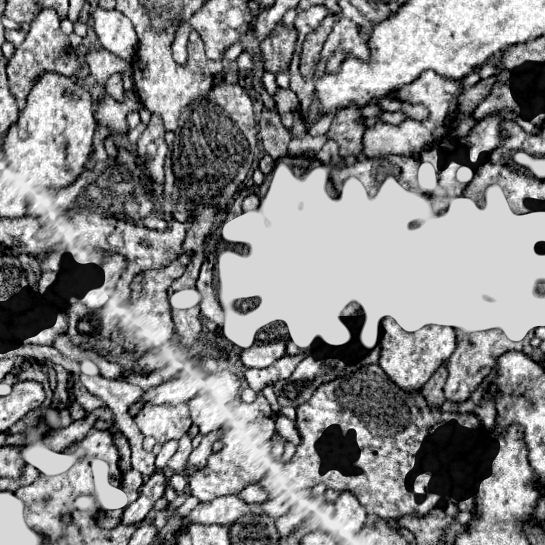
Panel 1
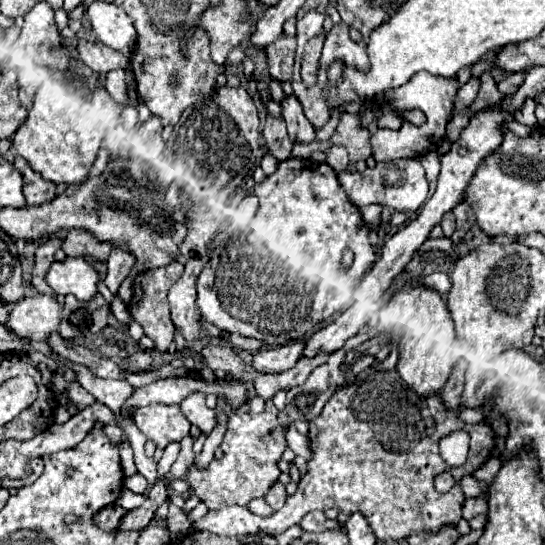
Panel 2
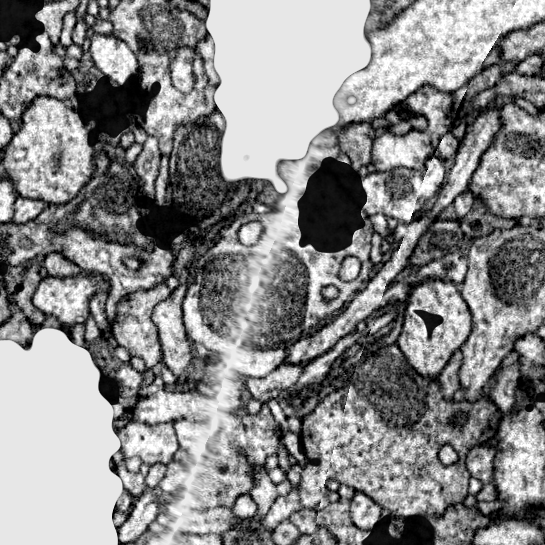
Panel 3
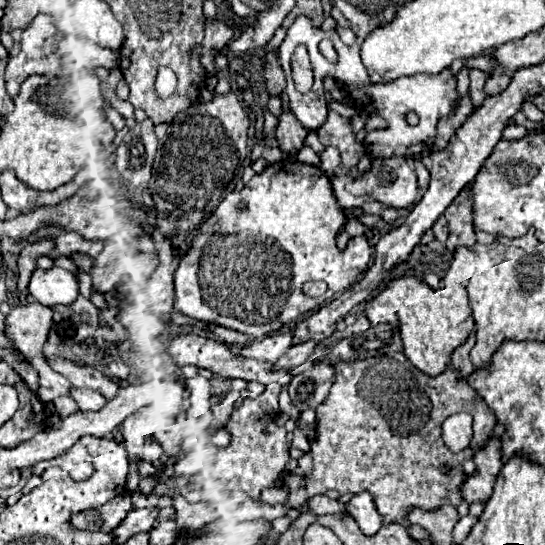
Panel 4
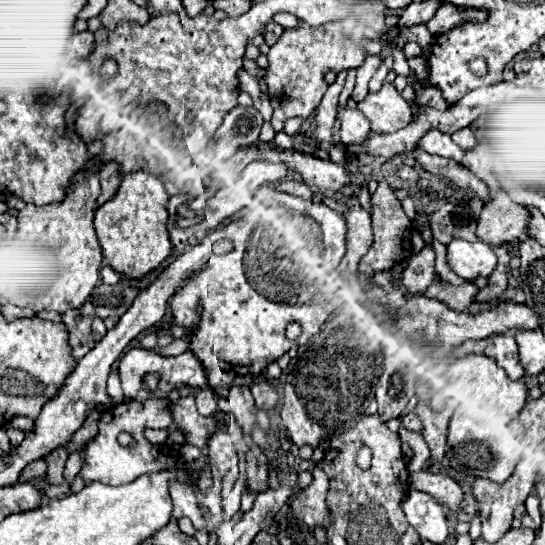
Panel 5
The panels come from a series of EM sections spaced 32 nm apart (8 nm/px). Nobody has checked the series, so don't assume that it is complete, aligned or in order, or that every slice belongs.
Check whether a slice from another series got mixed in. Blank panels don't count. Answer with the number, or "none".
none

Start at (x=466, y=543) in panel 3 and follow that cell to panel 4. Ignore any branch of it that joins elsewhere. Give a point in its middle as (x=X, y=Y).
(x=440, y=525)

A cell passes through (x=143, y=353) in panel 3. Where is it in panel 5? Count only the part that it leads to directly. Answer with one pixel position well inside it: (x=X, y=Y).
(x=391, y=229)

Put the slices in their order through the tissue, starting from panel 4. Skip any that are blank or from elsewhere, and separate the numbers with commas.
4, 5, 2, 1, 3

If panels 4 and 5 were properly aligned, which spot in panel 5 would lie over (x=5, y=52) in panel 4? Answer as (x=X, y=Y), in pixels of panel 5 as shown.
(x=527, y=506)

